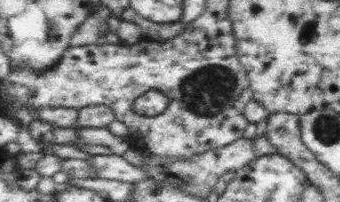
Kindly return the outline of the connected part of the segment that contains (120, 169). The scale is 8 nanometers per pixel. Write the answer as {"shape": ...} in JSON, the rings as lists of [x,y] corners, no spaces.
{"shape":[[[94,155],[87,159],[94,167],[93,179],[117,179],[123,183],[136,184],[148,178],[147,171],[139,166],[129,164],[122,156]]]}

